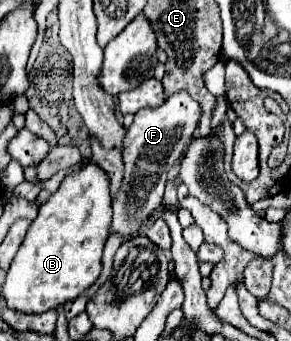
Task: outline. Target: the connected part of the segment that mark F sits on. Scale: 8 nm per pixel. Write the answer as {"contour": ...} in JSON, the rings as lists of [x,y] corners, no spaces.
{"contour":[[[174,93],[166,103],[156,109],[142,109],[134,115],[134,123],[124,135],[124,177],[122,185],[112,197],[112,225],[110,233],[118,233],[124,241],[130,241],[140,235],[140,227],[162,203],[166,173],[176,159],[182,157],[182,151],[190,137],[196,131],[196,121],[200,119],[200,105],[188,97],[188,93]]]}

